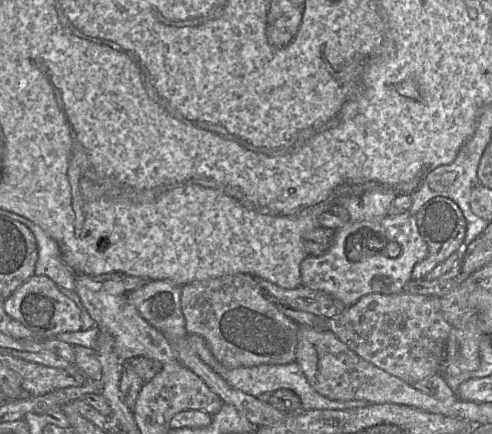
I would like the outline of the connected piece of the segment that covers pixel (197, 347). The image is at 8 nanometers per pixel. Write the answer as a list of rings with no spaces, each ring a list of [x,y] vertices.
[[[188,334],[187,340],[189,346],[199,356],[199,358],[216,373],[221,375],[230,386],[254,397],[267,395],[279,389],[289,389],[294,391],[300,397],[302,409],[306,411],[347,410],[353,408],[363,408],[370,405],[370,403],[366,400],[339,401],[330,400],[320,395],[310,386],[301,370],[301,367],[296,362],[284,365],[262,364],[253,367],[237,367],[234,369],[227,369],[214,357],[203,337],[197,334]]]

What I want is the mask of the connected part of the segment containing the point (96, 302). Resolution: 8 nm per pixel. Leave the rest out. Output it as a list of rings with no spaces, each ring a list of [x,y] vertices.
[[[111,272],[92,276],[75,274],[75,292],[82,305],[95,321],[100,331],[110,334],[114,339],[114,350],[124,363],[139,356],[151,358],[162,364],[176,362],[176,353],[168,337],[144,320],[137,309],[129,302],[127,293],[144,286],[148,279]]]

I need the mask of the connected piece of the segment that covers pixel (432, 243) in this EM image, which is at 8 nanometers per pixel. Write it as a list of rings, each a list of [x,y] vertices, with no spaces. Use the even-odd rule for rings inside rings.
[[[437,196],[426,202],[415,215],[419,232],[428,246],[427,256],[417,263],[411,273],[413,280],[424,279],[440,262],[463,248],[467,222],[459,206],[450,198]]]

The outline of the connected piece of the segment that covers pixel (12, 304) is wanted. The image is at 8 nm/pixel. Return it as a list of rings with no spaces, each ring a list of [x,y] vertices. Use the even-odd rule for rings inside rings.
[[[33,275],[4,300],[4,310],[13,319],[37,333],[42,339],[55,338],[64,332],[81,330],[81,313],[77,305],[47,276]]]

